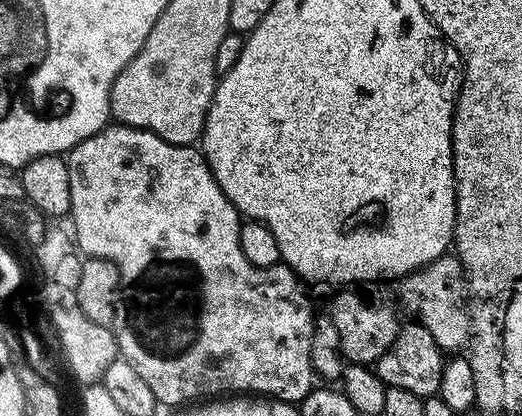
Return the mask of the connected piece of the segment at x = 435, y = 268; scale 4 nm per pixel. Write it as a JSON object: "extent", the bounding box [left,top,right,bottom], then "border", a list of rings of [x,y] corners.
{"extent":[399,253,471,353],"border":[[[446,253],[440,255],[427,266],[412,271],[400,280],[399,303],[406,312],[409,311],[414,320],[423,324],[435,337],[442,352],[457,353],[466,346],[471,339],[471,303],[467,298],[467,284],[465,271],[456,254]]]}

